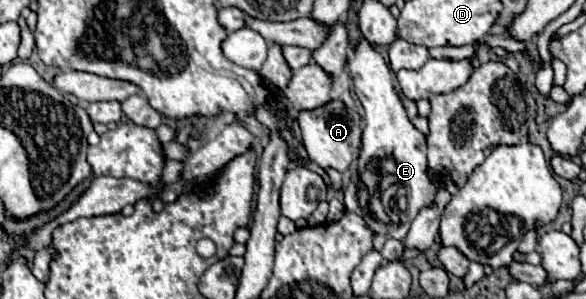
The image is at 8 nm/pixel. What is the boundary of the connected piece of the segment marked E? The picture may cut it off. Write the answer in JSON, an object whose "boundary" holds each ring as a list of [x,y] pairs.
{"boundary":[[[360,38],[354,48],[354,56],[346,66],[350,70],[356,96],[366,112],[366,128],[362,132],[362,146],[356,158],[358,180],[350,180],[344,186],[344,204],[348,212],[362,216],[372,232],[404,240],[416,212],[432,204],[432,196],[436,192],[426,176],[426,138],[408,120],[394,90],[390,66],[366,38]]]}

